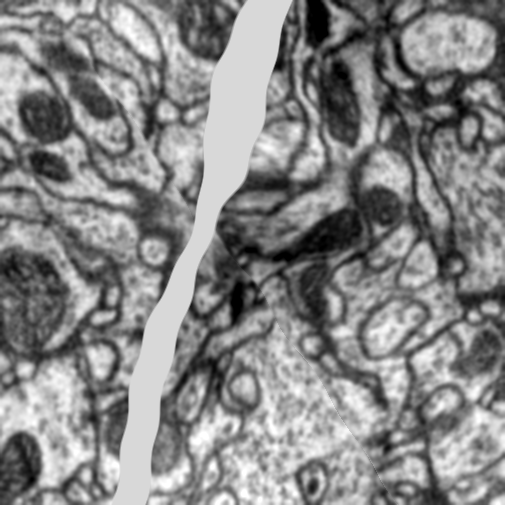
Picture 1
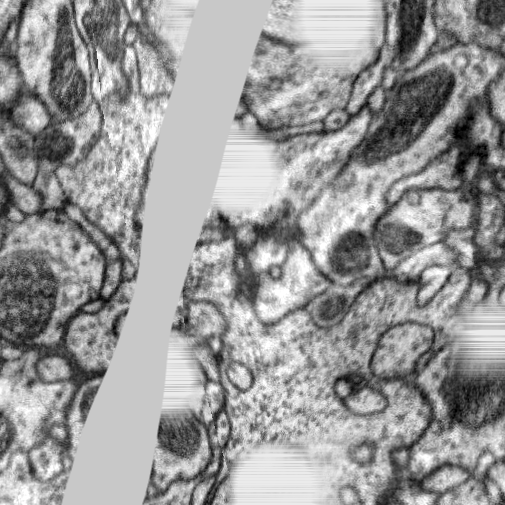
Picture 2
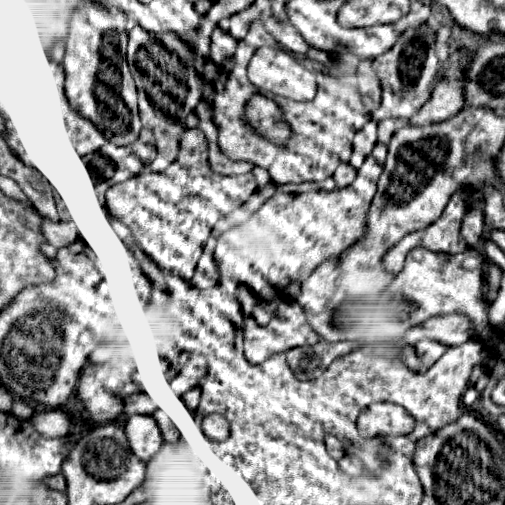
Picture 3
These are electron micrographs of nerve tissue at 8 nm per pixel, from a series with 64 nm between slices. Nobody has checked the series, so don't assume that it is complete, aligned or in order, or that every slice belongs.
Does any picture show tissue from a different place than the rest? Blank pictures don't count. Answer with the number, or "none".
none

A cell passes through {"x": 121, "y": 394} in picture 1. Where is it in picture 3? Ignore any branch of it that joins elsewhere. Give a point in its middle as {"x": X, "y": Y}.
{"x": 53, "y": 424}

